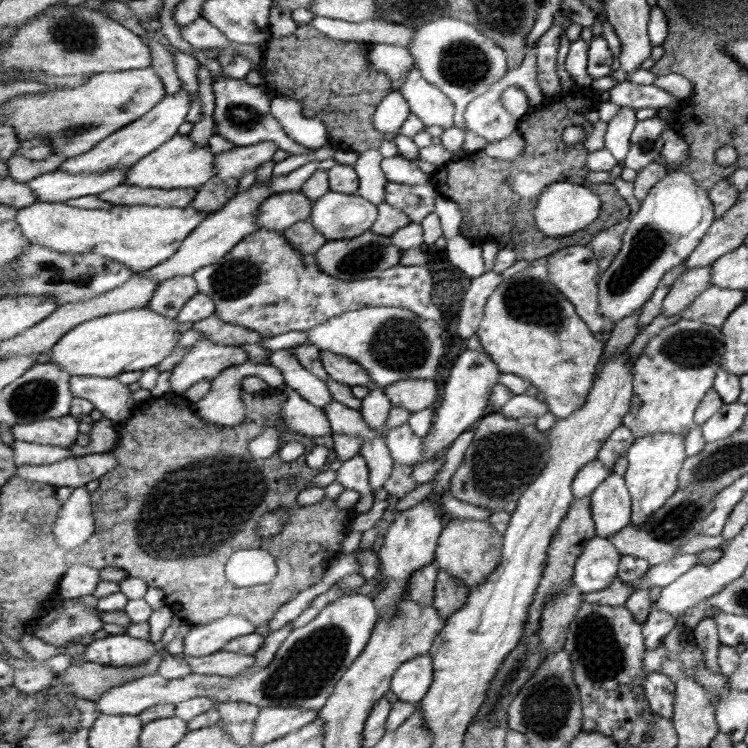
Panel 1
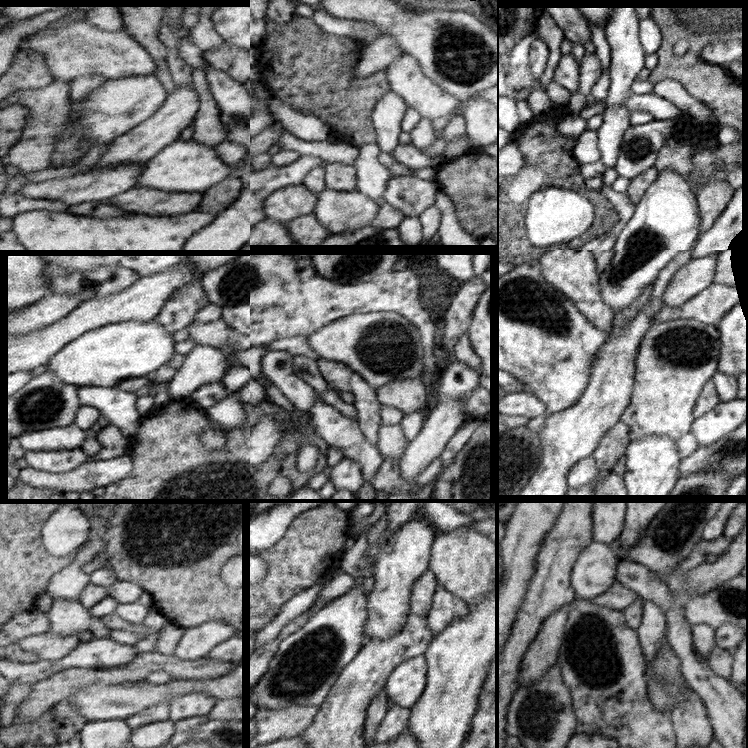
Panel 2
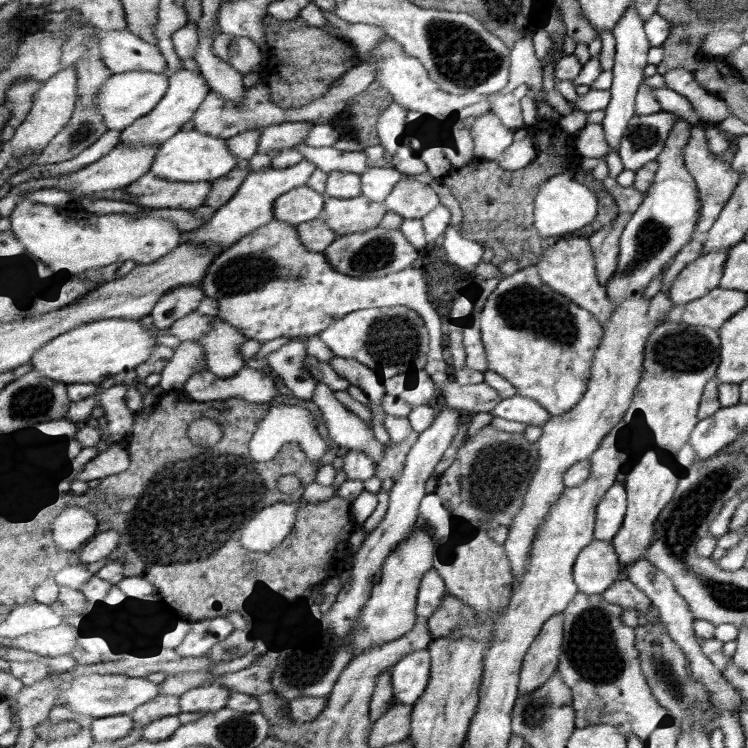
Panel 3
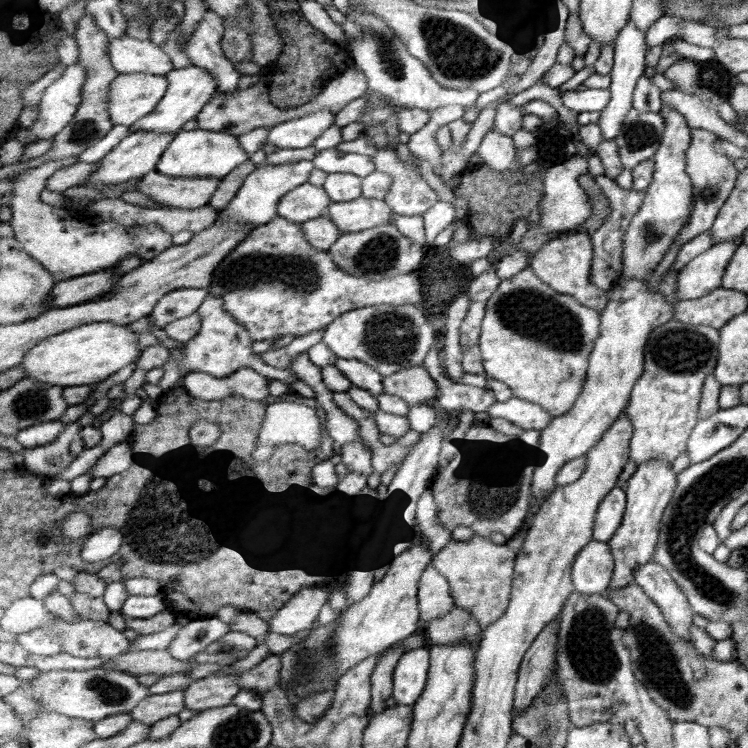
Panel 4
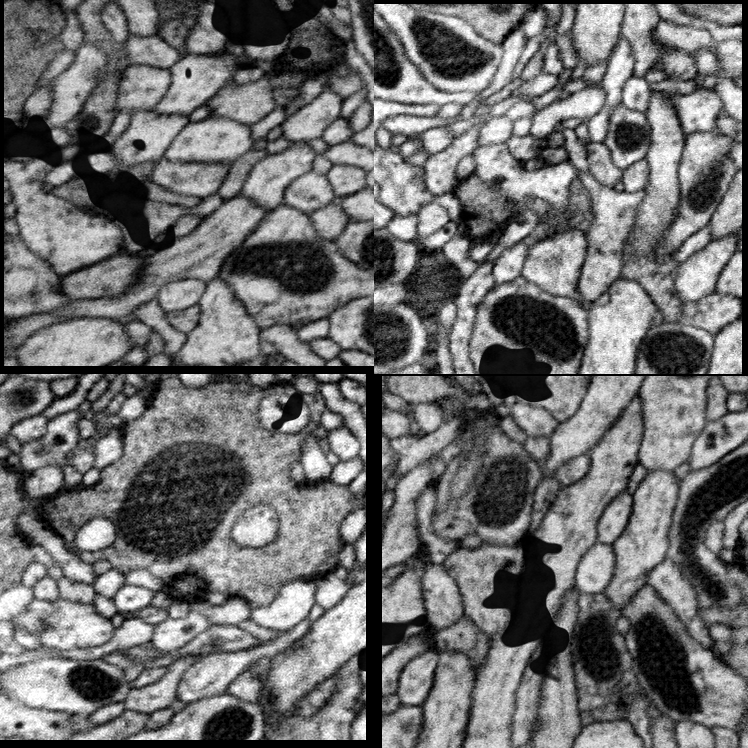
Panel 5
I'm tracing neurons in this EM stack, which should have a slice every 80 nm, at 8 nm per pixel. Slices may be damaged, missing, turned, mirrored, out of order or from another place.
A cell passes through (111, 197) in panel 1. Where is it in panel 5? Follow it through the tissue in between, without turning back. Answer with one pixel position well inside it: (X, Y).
(200, 179)

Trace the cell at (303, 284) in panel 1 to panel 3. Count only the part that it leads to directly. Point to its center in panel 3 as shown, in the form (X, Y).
(270, 286)

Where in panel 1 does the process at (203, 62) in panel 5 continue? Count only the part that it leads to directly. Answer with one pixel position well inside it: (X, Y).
(123, 149)

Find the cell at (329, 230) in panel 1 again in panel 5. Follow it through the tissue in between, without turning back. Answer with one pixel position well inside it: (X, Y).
(371, 204)

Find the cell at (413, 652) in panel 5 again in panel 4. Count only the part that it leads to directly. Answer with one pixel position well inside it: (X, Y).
(383, 678)

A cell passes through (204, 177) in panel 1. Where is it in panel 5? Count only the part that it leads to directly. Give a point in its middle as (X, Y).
(217, 139)

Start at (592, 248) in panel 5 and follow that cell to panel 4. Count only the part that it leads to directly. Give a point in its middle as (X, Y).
(608, 243)

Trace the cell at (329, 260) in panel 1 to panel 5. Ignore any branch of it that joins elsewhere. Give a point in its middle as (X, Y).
(375, 260)

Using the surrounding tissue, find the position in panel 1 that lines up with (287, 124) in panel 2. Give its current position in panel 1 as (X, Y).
(289, 129)

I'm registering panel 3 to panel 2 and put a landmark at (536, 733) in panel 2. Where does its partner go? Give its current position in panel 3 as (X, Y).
(539, 729)

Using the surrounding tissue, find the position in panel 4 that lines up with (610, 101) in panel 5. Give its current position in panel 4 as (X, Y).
(616, 97)

